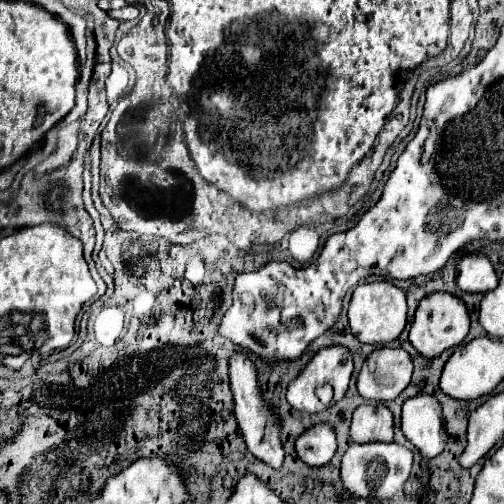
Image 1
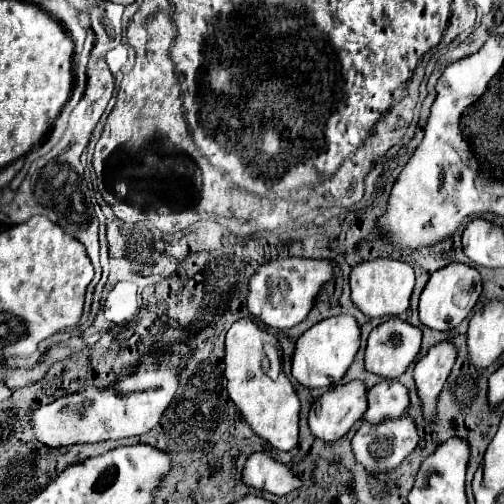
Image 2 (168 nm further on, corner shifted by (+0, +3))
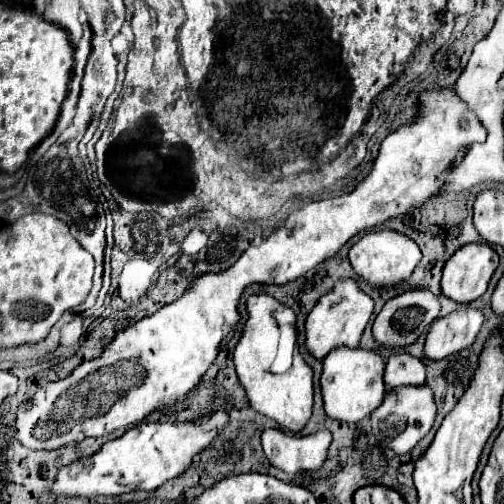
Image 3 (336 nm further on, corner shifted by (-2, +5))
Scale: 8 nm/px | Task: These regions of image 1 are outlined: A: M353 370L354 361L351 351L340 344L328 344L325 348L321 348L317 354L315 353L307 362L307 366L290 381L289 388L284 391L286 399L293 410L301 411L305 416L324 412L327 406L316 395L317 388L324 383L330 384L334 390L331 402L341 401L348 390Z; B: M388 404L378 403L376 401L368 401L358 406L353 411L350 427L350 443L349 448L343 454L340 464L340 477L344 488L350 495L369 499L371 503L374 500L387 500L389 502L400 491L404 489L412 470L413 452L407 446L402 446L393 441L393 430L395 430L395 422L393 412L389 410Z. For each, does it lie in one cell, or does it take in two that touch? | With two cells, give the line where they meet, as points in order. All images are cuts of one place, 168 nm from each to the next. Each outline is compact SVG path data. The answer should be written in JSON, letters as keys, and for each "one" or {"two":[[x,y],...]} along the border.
{"A":"one","B":{"two":[[392,441],[371,440],[365,443],[352,442]]}}

